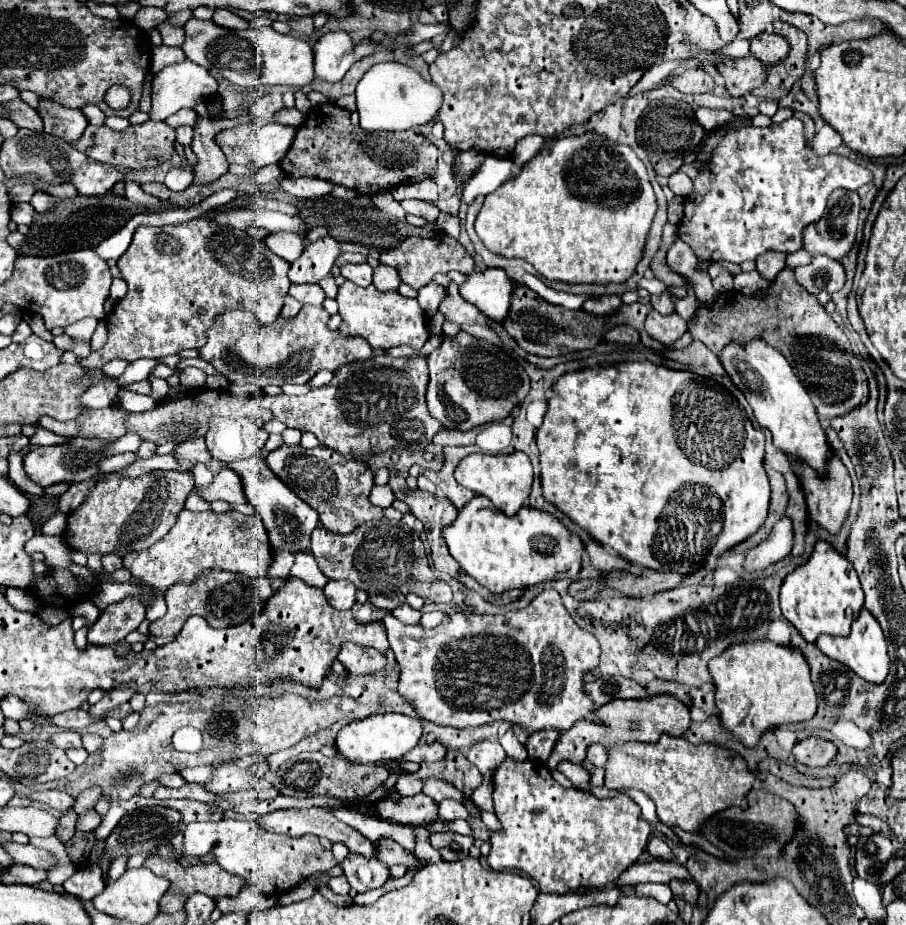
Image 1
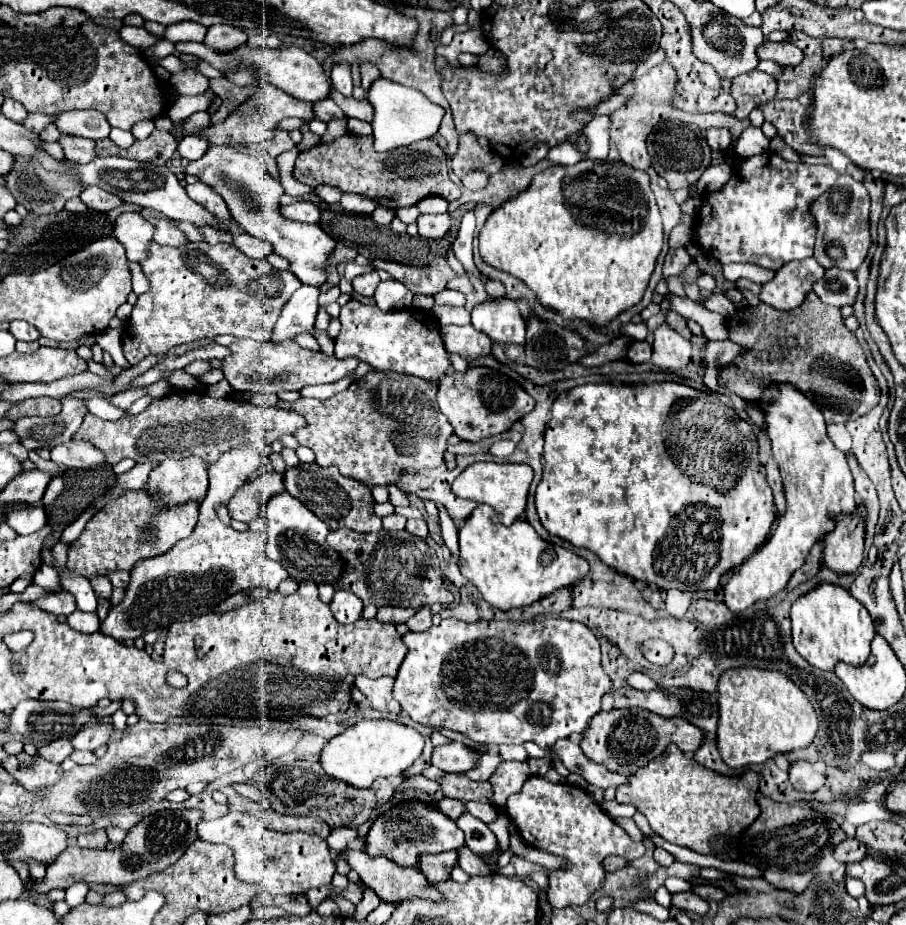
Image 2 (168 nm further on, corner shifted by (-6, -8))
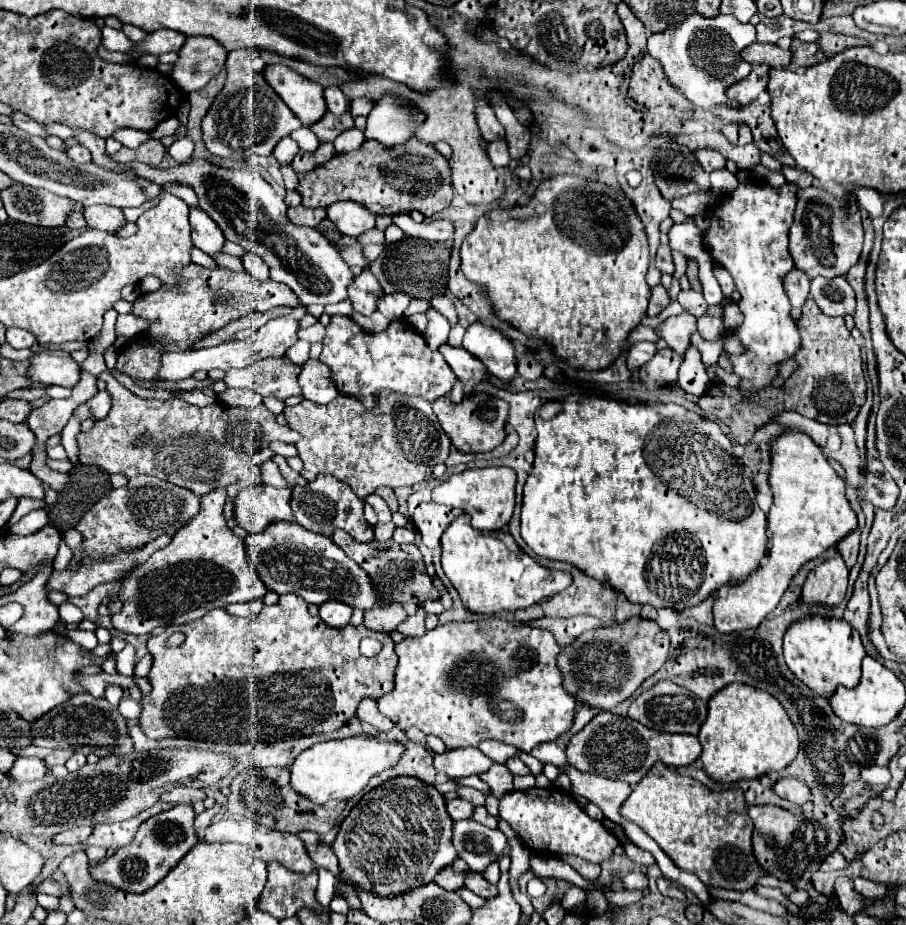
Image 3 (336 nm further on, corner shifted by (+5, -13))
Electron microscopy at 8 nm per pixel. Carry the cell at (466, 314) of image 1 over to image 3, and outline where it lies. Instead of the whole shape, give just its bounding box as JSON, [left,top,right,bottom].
[439,344,487,394]

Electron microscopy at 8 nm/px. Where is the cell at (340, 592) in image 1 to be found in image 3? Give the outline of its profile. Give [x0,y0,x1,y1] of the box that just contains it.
[319,600,353,628]

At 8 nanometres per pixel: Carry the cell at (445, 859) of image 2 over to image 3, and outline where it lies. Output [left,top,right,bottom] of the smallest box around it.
[435,858,469,890]

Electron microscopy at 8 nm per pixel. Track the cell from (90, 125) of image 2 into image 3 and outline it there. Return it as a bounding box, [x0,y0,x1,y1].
[75,130,353,304]

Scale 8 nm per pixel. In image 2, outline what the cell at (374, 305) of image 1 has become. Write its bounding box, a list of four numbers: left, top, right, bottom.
[334,299,452,379]

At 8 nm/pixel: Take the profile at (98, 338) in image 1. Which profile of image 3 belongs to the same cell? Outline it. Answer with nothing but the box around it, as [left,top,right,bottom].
[77,372,301,496]

